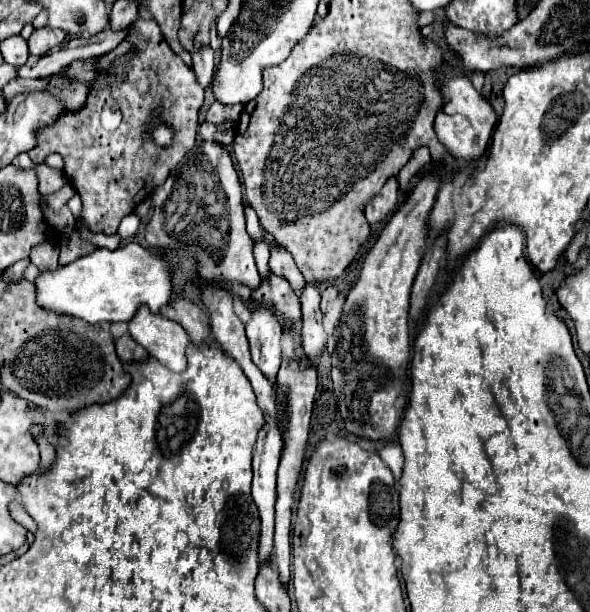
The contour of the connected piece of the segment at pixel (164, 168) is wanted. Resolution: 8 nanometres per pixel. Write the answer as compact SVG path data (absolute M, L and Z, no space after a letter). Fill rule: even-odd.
M139 18L127 32L129 36L113 52L99 56L95 84L83 110L65 114L53 126L41 130L37 146L27 152L33 164L43 164L53 152L61 154L65 178L83 202L79 226L91 232L115 234L123 216L135 210L135 206L147 200L153 190L165 182L183 156L195 146L197 114L203 104L203 88L197 84L191 68L187 68L163 40L155 20ZM107 104L117 104L123 112L121 128L115 132L103 130L99 122L99 114ZM157 108L163 110L159 118L151 116ZM153 120L173 128L175 136L171 146L159 148L151 136L145 136Z

